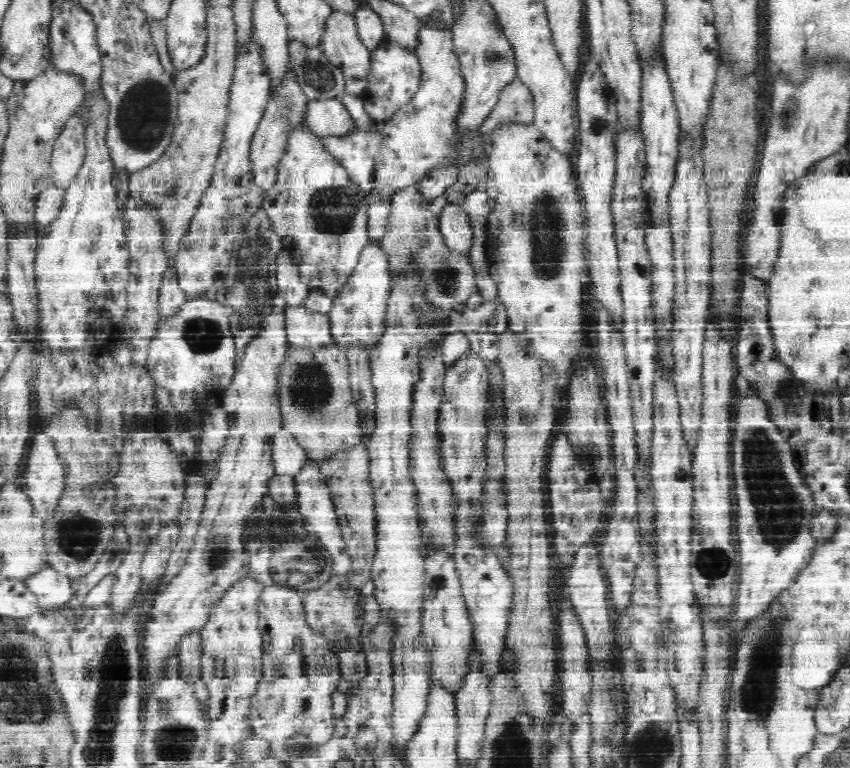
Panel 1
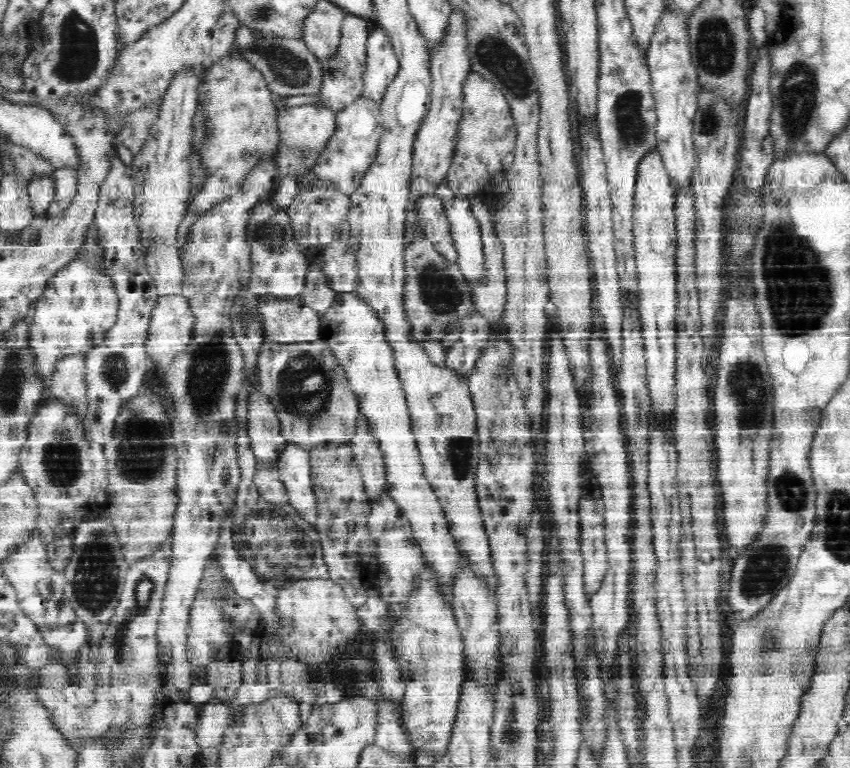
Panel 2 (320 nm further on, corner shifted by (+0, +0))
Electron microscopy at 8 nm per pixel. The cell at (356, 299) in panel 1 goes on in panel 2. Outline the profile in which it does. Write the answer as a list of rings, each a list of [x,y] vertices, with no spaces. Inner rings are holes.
[[[356,291],[336,292],[332,306],[321,315],[322,336],[348,377],[350,388],[359,398],[359,411],[370,421],[374,436],[380,441],[385,460],[385,484],[391,497],[408,516],[416,541],[422,549],[429,576],[433,576],[436,594],[444,599],[448,610],[454,608],[454,588],[463,572],[463,558],[450,536],[448,520],[438,497],[423,473],[423,464],[412,430],[407,393],[396,368],[395,347],[388,337],[386,320],[370,301]]]

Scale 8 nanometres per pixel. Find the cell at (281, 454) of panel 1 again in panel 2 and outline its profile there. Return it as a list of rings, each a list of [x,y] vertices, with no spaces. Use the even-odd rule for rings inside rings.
[[[264,394],[251,396],[248,411],[250,444],[259,464],[275,467],[290,444],[284,440],[281,424]]]

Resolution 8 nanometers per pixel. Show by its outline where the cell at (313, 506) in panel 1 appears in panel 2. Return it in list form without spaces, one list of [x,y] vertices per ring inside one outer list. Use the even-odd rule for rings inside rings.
[[[289,444],[286,452],[280,455],[278,464],[280,480],[286,484],[290,504],[306,518],[318,520],[318,502],[312,488],[311,458],[309,451]]]

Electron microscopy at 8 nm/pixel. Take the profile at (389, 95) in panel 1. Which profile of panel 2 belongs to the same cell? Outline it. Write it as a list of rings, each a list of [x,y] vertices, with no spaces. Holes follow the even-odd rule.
[[[383,29],[374,30],[368,38],[361,98],[380,106],[388,85],[398,76],[400,68],[400,58],[396,57],[389,35]]]

